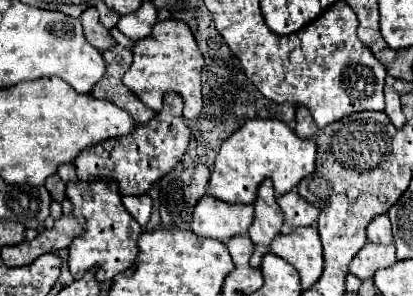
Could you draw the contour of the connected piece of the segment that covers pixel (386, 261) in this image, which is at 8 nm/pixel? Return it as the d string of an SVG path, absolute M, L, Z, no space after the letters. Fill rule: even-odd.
M366 242L364 248L352 259L349 264L349 272L358 276L360 280L372 278L376 270L388 268L396 264L396 254L394 254L394 244L390 246L380 246Z

